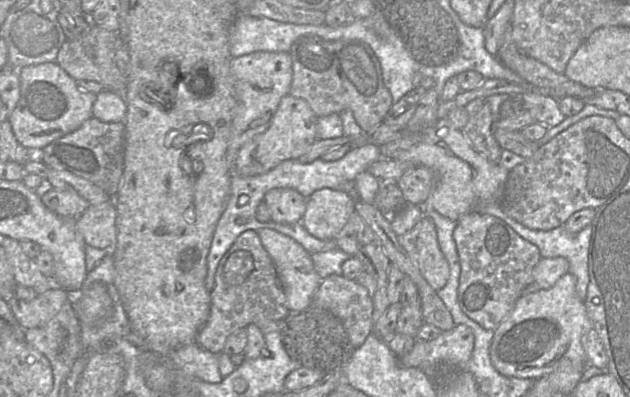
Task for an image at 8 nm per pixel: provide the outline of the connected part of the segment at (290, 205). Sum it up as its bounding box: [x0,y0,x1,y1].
[263,188,306,223]

